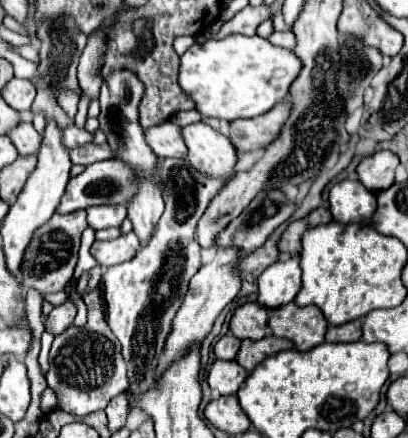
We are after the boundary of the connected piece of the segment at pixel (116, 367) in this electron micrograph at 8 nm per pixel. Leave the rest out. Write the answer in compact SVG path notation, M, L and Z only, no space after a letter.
M100 290L86 294L84 302L88 308L88 322L82 328L70 326L64 330L64 334L54 338L50 348L50 370L46 374L48 386L58 398L58 408L80 418L96 410L104 410L116 394L128 390L126 364L120 354L120 342L106 324Z

